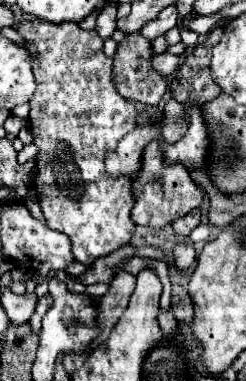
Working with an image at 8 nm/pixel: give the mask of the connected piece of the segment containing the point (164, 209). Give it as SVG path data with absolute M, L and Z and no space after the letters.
M155 142L147 146L143 162L145 164L143 164L141 176L137 176L133 182L135 206L131 210L131 220L135 224L149 226L149 228L163 228L167 224L173 224L179 216L185 216L191 210L201 206L203 192L191 180L187 168L181 164L163 164L163 154L159 152Z

